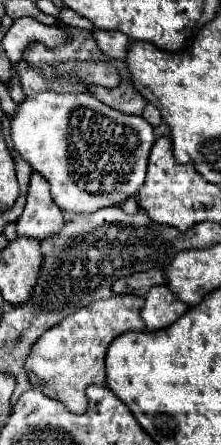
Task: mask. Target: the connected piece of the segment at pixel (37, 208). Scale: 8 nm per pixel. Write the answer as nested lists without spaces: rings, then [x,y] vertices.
[[[37,171],[31,173],[27,203],[17,219],[17,233],[43,239],[59,233],[61,225],[65,223],[63,211],[55,205],[49,193],[49,185]]]

